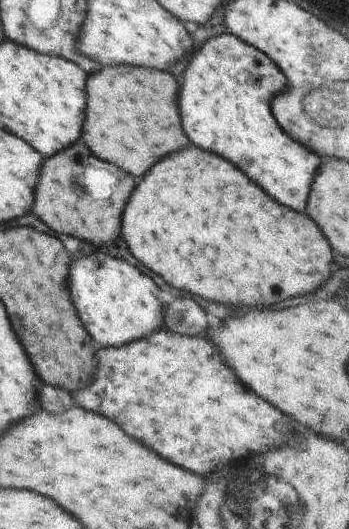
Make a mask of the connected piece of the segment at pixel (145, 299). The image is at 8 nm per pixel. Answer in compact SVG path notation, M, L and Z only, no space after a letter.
M99 249L91 255L84 256L75 262L70 261L70 293L76 305L78 317L86 323L86 331L94 341L104 348L119 348L139 339L151 339L154 332L165 328L163 323L164 308L158 298L160 289L152 278L140 272L136 266L119 260Z

